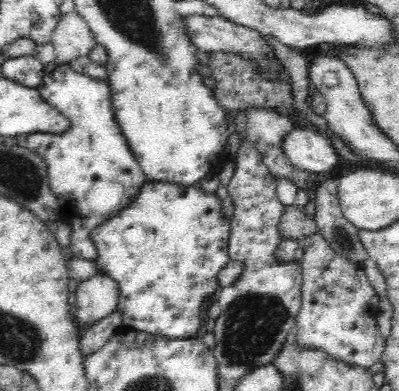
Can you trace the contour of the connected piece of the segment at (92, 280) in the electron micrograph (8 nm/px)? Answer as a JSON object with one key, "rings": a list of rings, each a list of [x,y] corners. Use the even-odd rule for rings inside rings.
{"rings":[[[98,273],[79,282],[76,296],[71,314],[78,331],[83,332],[117,310],[119,287],[109,275]]]}

